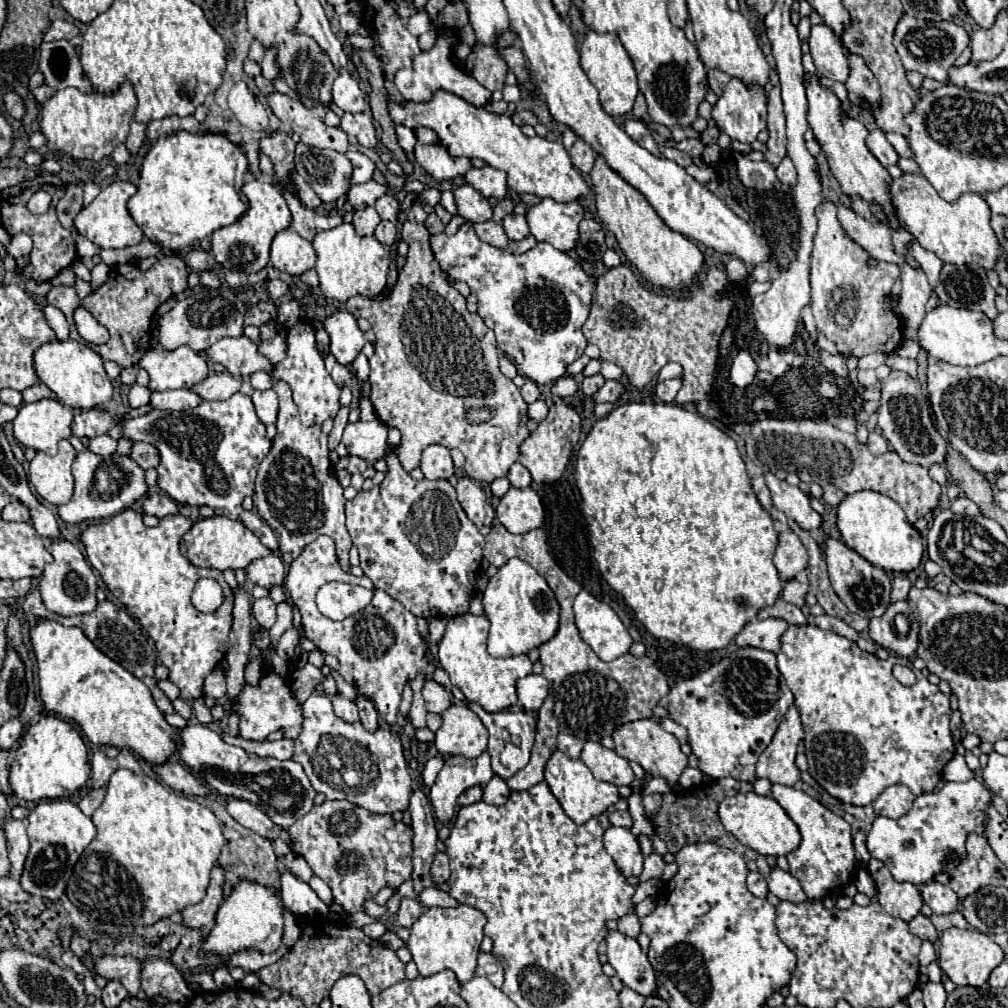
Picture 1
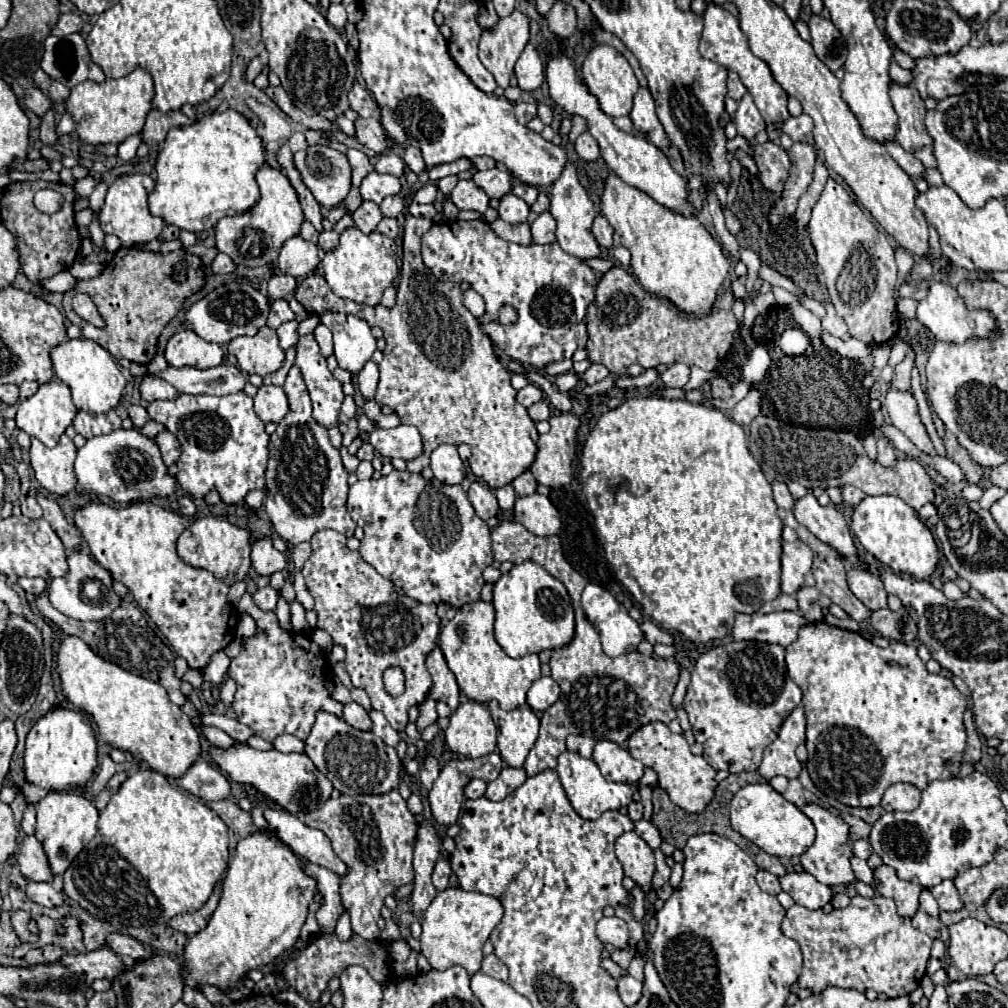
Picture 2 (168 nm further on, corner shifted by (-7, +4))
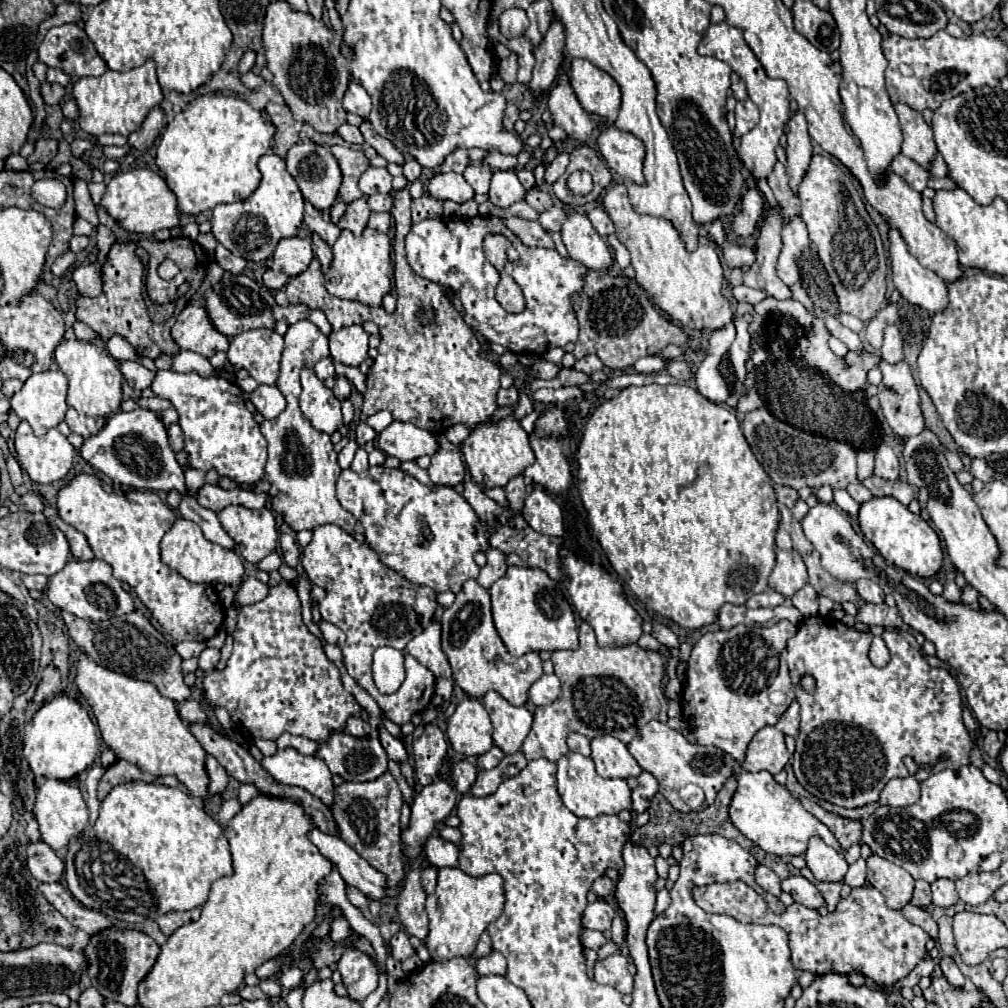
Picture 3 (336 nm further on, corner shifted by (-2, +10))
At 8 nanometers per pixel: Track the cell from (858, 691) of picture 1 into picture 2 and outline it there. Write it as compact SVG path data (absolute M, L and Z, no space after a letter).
M811 622L805 624L799 630L799 636L793 644L787 646L787 672L791 676L791 680L801 688L803 692L803 708L805 708L805 716L807 716L807 752L809 752L809 760L807 760L807 770L811 780L815 782L815 786L847 804L847 806L863 806L863 808L871 808L877 806L883 798L883 792L897 782L909 782L913 786L917 786L919 790L923 790L929 782L933 780L949 780L959 772L961 766L961 756L965 750L965 726L963 726L963 712L967 708L967 700L965 696L957 690L957 686L953 684L953 680L943 678L939 674L931 674L927 672L925 664L919 660L917 656L917 648L913 644L903 644L903 642L891 642L889 648L879 648L873 642L865 640L861 634L857 632L849 632L849 630L841 630L835 626L829 626L827 622Z

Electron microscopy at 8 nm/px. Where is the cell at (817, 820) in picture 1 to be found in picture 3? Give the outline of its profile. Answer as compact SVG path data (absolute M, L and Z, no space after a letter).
M812 838L806 850L806 862L814 878L820 882L842 882L848 870L844 854L824 844L820 838Z

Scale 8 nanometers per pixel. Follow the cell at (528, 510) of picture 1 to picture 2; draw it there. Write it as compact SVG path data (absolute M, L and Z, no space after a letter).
M539 492L515 500L513 518L535 536L551 536L561 530L561 516L551 500Z

